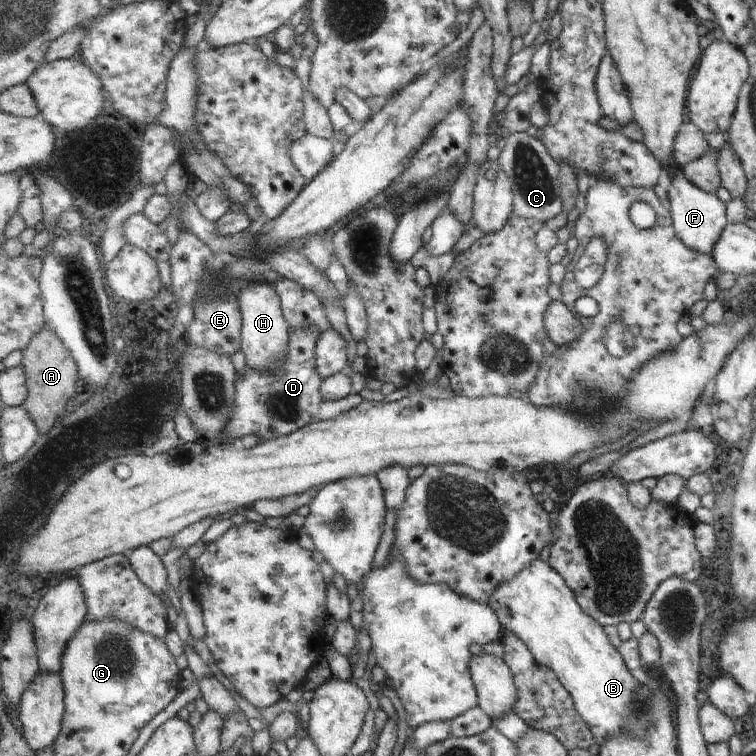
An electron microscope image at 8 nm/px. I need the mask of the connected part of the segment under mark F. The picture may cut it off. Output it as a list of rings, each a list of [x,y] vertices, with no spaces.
[[[675,174],[671,178],[667,192],[669,196],[669,214],[677,238],[680,238],[681,242],[689,247],[689,250],[711,257],[713,244],[717,242],[717,238],[719,238],[719,234],[725,226],[725,210],[723,208],[726,206],[721,204],[721,200],[715,194],[707,194],[707,192],[699,190],[697,186],[693,186],[692,182],[683,178],[681,174]]]

